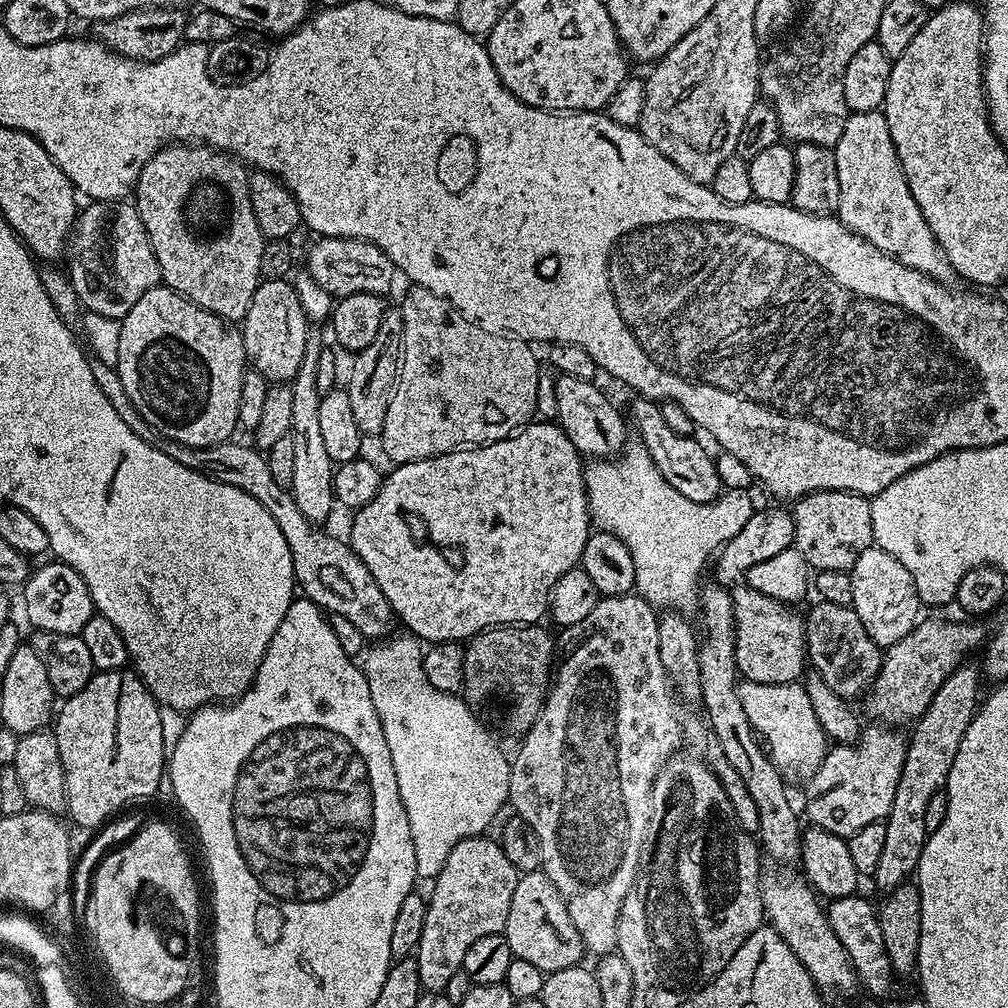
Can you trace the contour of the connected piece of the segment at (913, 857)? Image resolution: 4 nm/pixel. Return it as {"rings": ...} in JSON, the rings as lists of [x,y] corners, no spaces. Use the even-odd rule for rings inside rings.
{"rings":[[[965,662],[955,668],[946,682],[938,686],[938,694],[934,694],[930,706],[926,706],[926,710],[920,715],[916,724],[918,728],[913,730],[912,736],[910,732],[907,737],[908,749],[903,752],[904,762],[900,766],[898,790],[894,790],[894,806],[890,806],[888,819],[883,821],[886,826],[886,843],[882,845],[882,858],[874,877],[874,883],[884,888],[883,890],[891,890],[905,883],[916,871],[929,834],[926,830],[926,806],[930,806],[930,798],[934,798],[934,794],[941,792],[948,783],[950,766],[954,766],[954,754],[958,754],[958,746],[962,746],[962,734],[966,734],[966,726],[970,726],[982,696],[980,680],[982,681],[981,669],[977,665],[975,668],[972,662]],[[924,755],[928,756],[930,764],[924,764]]]}

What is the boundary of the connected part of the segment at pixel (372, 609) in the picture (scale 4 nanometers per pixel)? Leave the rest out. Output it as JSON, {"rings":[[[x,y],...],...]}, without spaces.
{"rings":[[[159,439],[156,446],[162,450],[167,457],[174,458],[182,466],[192,469],[196,473],[202,474],[204,477],[210,478],[212,481],[222,482],[224,485],[234,486],[243,492],[250,494],[255,501],[258,501],[269,511],[270,516],[278,524],[278,530],[282,531],[282,536],[286,540],[286,544],[290,546],[291,561],[294,562],[295,578],[301,593],[309,600],[315,602],[322,610],[329,615],[339,614],[342,618],[347,618],[358,630],[361,630],[365,639],[380,640],[387,637],[390,633],[390,622],[395,619],[395,612],[386,600],[386,596],[378,587],[378,582],[374,581],[374,576],[367,569],[366,564],[358,558],[358,554],[353,550],[352,546],[344,539],[344,541],[326,534],[317,525],[313,525],[302,514],[302,510],[298,509],[297,503],[289,489],[286,489],[274,480],[274,476],[270,473],[270,466],[267,457],[255,447],[251,445],[244,446],[236,444],[235,441],[224,441],[215,444],[212,447],[188,447],[184,443],[174,442],[173,440]]]}

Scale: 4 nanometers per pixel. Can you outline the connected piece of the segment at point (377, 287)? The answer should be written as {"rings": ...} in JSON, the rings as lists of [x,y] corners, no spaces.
{"rings":[[[337,236],[321,237],[308,254],[306,271],[311,274],[318,286],[322,286],[333,298],[373,292],[376,296],[384,296],[392,284],[394,269],[390,258],[378,250],[376,244],[365,240],[347,240]]]}

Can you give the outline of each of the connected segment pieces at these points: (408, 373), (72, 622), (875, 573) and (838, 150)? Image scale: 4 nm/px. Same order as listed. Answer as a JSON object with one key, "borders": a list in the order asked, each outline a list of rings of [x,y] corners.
{"borders":[[[[409,287],[409,292],[404,296],[404,304],[399,305],[404,323],[404,350],[400,358],[400,370],[396,382],[396,390],[392,394],[392,401],[386,410],[386,422],[384,429],[380,431],[379,443],[384,443],[384,452],[392,459],[393,465],[409,464],[415,460],[425,460],[431,456],[441,456],[447,452],[455,452],[457,448],[490,444],[493,440],[504,440],[513,435],[533,419],[532,411],[536,408],[536,395],[540,392],[540,364],[532,353],[531,343],[515,339],[507,334],[493,332],[487,328],[481,328],[472,320],[468,320],[448,300],[443,300],[438,294],[434,294],[425,288]]],[[[51,563],[41,568],[33,567],[28,579],[24,581],[24,616],[33,624],[31,627],[35,631],[78,636],[94,615],[90,590],[86,590],[86,582],[82,582],[80,575],[70,566]]],[[[878,547],[867,548],[849,569],[853,583],[854,598],[851,607],[858,614],[866,634],[876,645],[887,648],[900,642],[919,623],[922,611],[920,591],[914,584],[913,575],[892,554]]],[[[883,111],[851,113],[834,151],[840,199],[838,218],[843,224],[898,262],[925,272],[933,280],[951,281],[954,276],[952,267],[930,226],[926,226],[926,218],[922,218],[914,194],[910,194]]]]}

